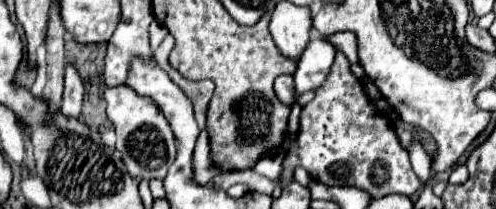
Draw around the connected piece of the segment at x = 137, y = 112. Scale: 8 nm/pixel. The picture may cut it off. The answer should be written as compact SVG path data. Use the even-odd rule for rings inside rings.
M125 85L109 87L105 91L105 101L107 117L113 121L117 129L117 151L121 153L131 177L147 181L163 179L177 155L175 135L171 133L169 121L165 121L163 111L155 105L155 101L151 101L149 97L135 95L135 91Z

